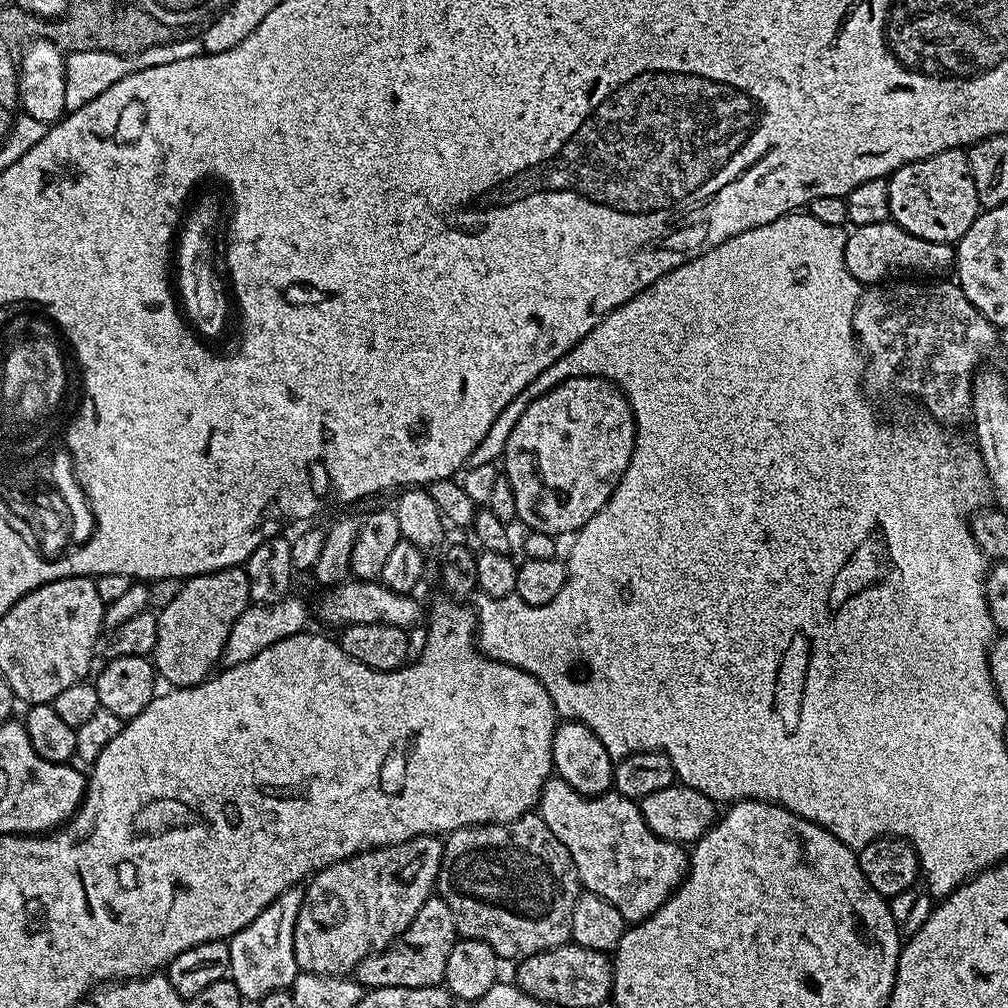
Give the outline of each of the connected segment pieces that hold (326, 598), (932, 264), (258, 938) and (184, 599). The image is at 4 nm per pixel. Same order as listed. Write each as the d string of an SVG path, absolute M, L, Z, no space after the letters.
M349 578L342 584L333 584L316 600L314 616L335 630L343 630L359 624L385 624L411 630L421 623L426 616L423 608L415 599L415 595L407 592L390 590L379 580L358 580Z
M874 222L874 226L855 226L848 232L846 242L846 270L854 274L861 286L895 282L905 278L944 278L956 267L956 250L951 244L926 242L902 226L886 222Z
M297 886L288 888L250 926L238 930L227 941L230 950L230 966L228 971L234 986L238 986L245 1001L258 1002L266 994L283 988L291 989L297 974L294 958L294 926L298 922L298 910L304 901L304 888Z
M243 567L223 568L217 572L187 577L170 606L159 609L156 617L158 642L150 659L157 677L172 688L189 688L209 679L220 664L230 626L238 622L249 603L250 582Z

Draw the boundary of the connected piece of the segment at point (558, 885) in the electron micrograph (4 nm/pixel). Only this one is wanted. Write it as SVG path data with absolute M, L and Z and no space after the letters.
M525 814L519 820L511 820L505 824L474 824L470 828L459 828L456 832L447 833L443 846L444 853L436 875L435 891L446 902L446 906L450 906L450 914L454 914L456 930L461 937L478 939L488 943L499 959L504 962L506 960L519 962L525 960L527 956L557 948L571 941L574 902L580 896L582 885L576 873L574 862L570 858L570 850L566 850L566 846L562 846L562 842L558 842L558 838L554 838L554 834L550 834L550 826L546 826L546 822L538 814Z

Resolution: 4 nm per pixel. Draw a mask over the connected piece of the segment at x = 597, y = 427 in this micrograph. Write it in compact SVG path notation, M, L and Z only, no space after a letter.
M600 376L563 380L558 387L530 402L522 418L514 422L502 457L502 472L514 490L519 523L529 524L527 527L531 531L545 532L557 538L563 537L563 532L579 532L602 506L606 506L610 494L614 494L622 474L626 474L630 466L635 445L636 423L627 396Z

